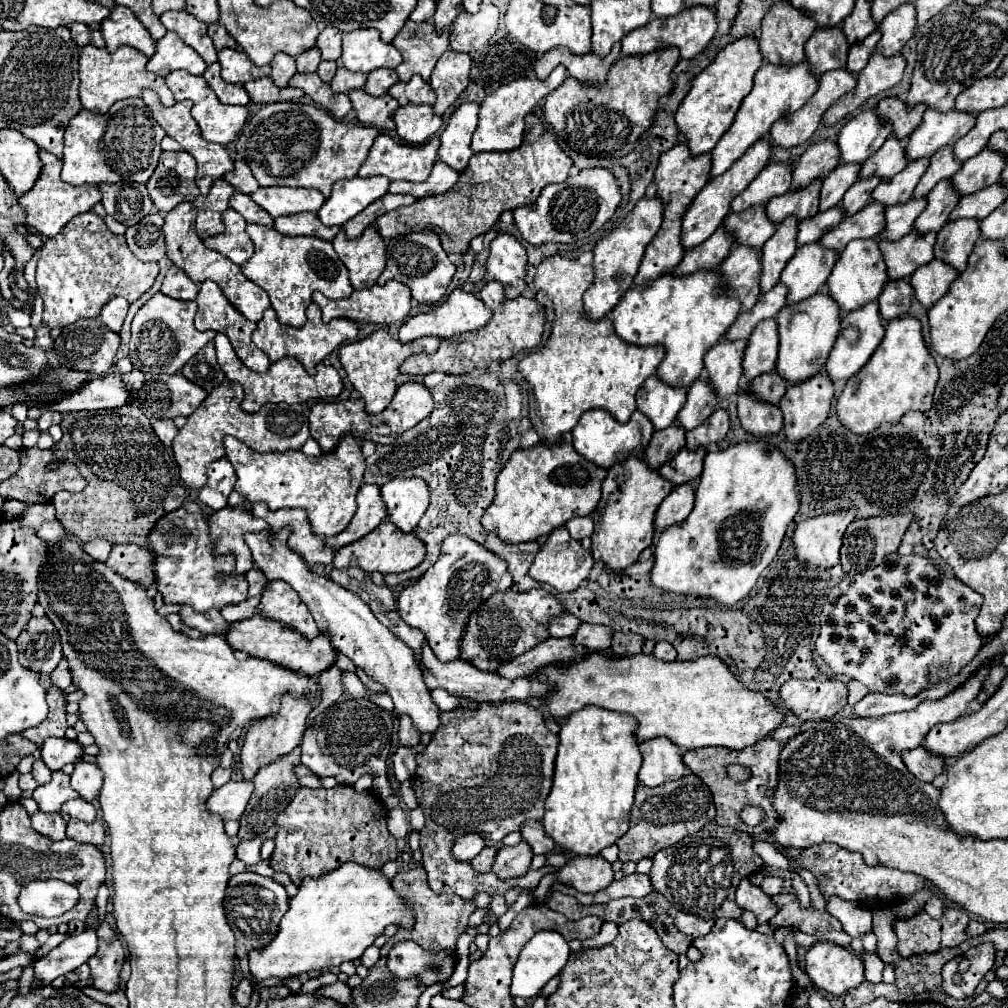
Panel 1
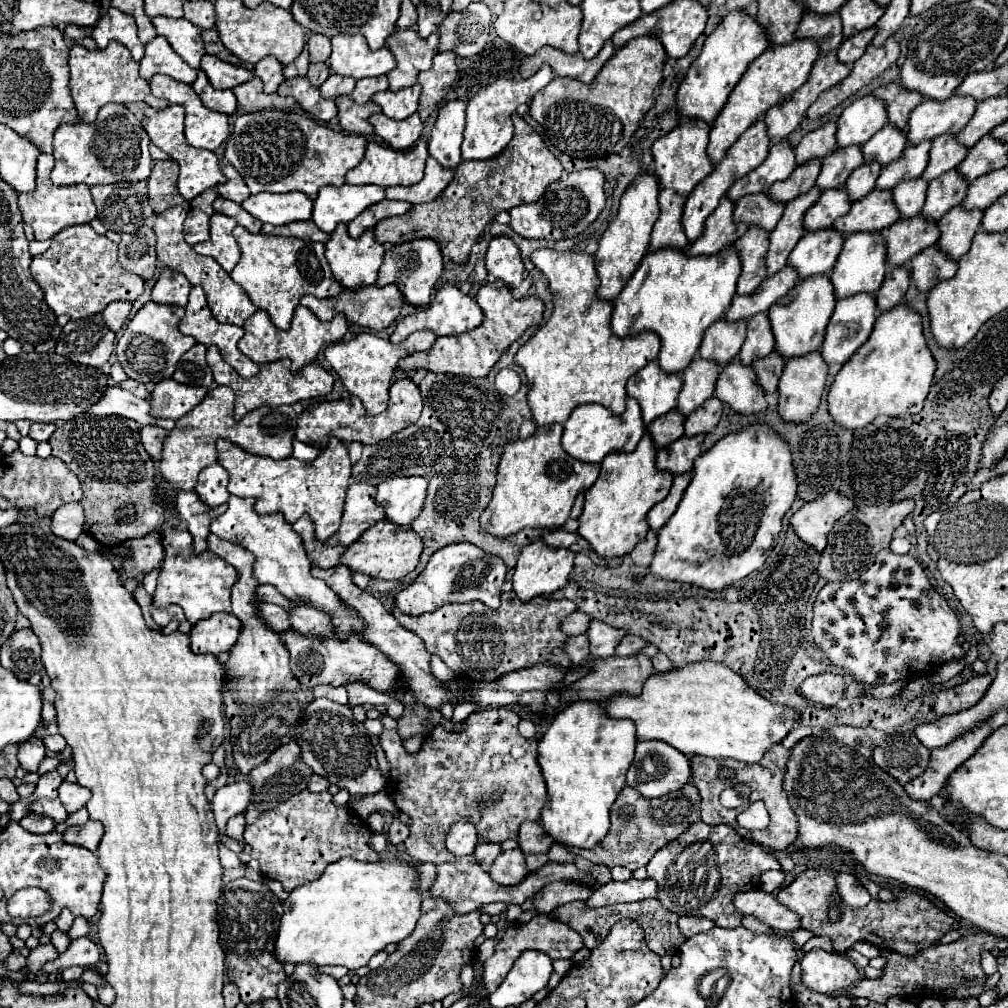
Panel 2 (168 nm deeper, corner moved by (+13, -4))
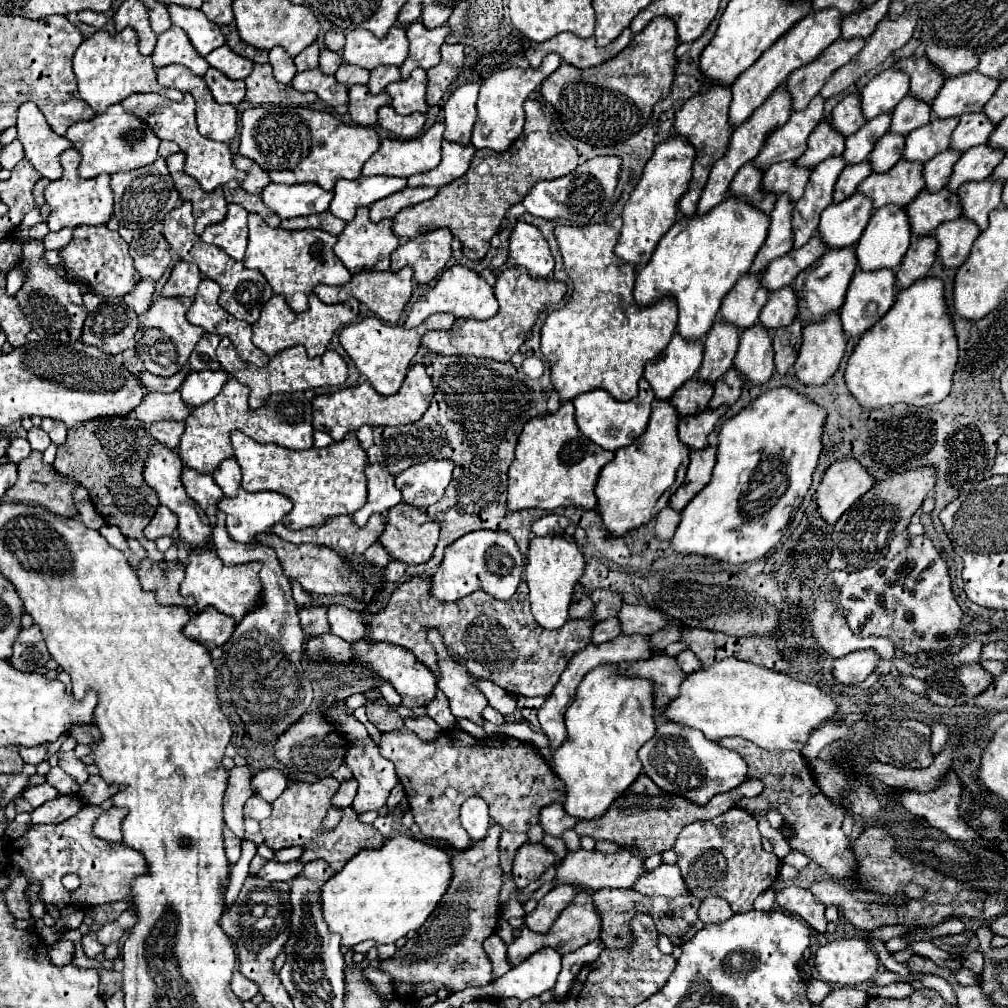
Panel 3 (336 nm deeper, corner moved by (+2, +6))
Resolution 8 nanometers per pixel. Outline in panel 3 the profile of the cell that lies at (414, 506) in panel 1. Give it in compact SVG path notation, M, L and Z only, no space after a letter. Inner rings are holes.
M427 460L395 476L395 486L401 490L403 502L425 510L443 496L451 480L451 472L451 460Z

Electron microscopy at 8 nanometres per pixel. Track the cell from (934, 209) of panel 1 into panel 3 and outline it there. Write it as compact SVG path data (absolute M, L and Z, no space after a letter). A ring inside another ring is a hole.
M987 144L969 148L969 150L963 152L961 158L957 160L957 164L955 164L955 168L953 168L953 174L951 174L951 178L949 178L947 190L957 192L959 186L965 184L965 182L969 182L969 180L981 182L981 180L989 178L989 174L991 174L993 168L1001 162L1003 156L1005 156L1003 150L991 150Z

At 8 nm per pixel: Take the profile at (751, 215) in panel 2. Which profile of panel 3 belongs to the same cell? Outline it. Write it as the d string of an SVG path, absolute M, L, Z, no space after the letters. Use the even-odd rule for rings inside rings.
M793 162L773 164L773 168L769 168L763 174L761 188L765 192L773 192L775 196L787 194L789 200L795 204L795 200L799 200L803 196L803 188L809 180L809 174L811 174L811 170L797 168Z

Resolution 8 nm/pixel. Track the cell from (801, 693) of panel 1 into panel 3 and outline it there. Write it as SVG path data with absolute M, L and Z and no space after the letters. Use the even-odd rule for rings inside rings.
M857 650L841 656L835 660L833 678L843 686L857 686L877 668L877 660L875 650Z

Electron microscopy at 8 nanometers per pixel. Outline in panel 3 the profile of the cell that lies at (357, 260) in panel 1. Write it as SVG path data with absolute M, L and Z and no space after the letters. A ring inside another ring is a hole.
M357 208L357 216L351 222L347 222L345 230L337 236L335 254L351 274L375 270L377 264L379 264L379 270L389 270L389 256L397 246L399 246L399 240L391 232L391 220L381 220L379 224L373 224L369 220L369 208Z

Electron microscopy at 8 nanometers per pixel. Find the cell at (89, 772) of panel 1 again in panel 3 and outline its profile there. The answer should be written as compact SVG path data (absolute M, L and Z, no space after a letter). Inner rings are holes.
M89 776L89 780L79 786L79 798L85 804L101 804L109 796L113 796L115 792L117 792L117 788L105 784L99 776Z

